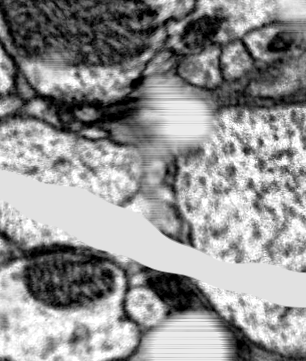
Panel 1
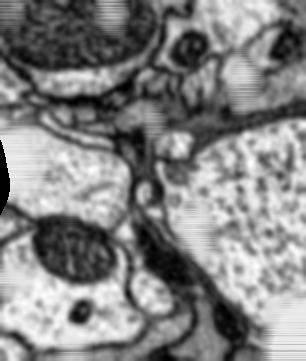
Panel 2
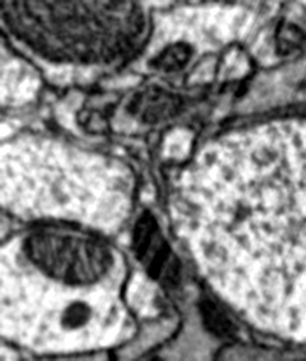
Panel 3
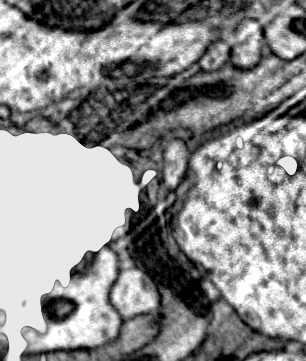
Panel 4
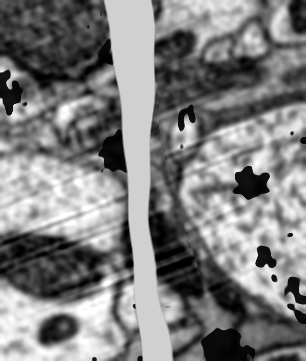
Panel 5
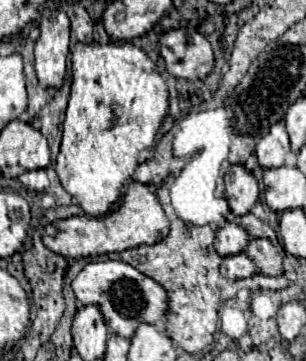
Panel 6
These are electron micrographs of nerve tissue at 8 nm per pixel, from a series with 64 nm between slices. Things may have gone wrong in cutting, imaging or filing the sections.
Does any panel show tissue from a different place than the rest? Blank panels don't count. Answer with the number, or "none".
6

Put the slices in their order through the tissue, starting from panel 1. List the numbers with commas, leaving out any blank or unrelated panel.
1, 2, 3, 5, 4

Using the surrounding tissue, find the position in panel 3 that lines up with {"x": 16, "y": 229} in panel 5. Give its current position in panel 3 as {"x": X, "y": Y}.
{"x": 38, "y": 212}

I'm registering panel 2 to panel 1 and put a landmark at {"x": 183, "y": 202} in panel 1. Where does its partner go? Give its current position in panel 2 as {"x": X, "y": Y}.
{"x": 172, "y": 221}

